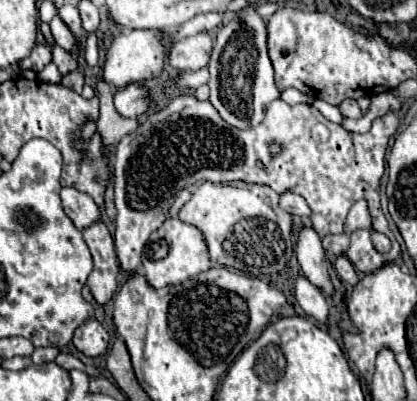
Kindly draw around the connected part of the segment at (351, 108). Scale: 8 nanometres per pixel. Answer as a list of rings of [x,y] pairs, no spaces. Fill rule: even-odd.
[[[345,100],[345,102],[339,106],[339,110],[341,110],[341,114],[347,116],[347,118],[361,118],[361,116],[363,116],[363,112],[361,112],[361,108],[359,108],[359,104],[357,104],[355,100]]]

